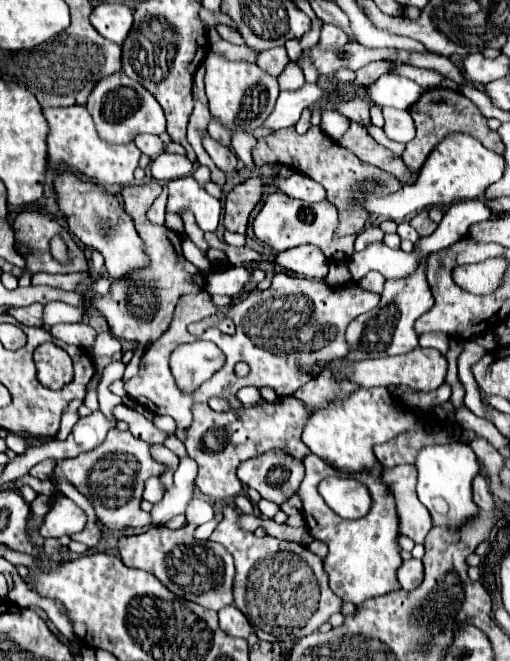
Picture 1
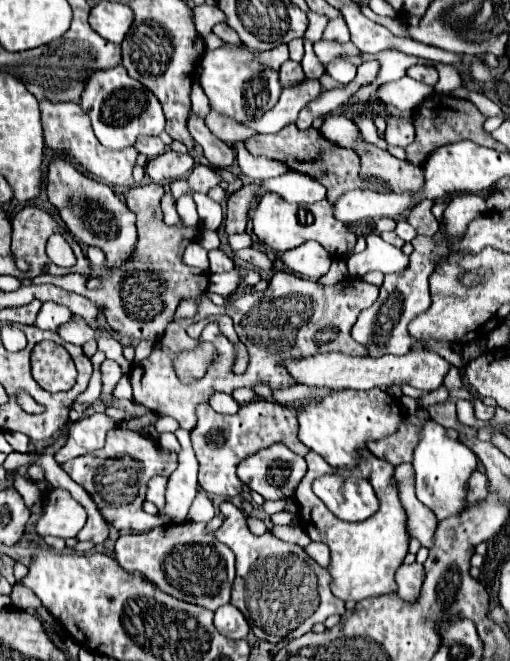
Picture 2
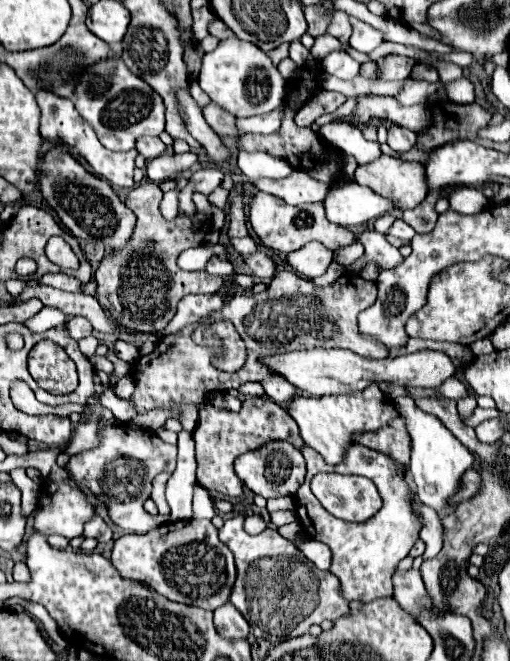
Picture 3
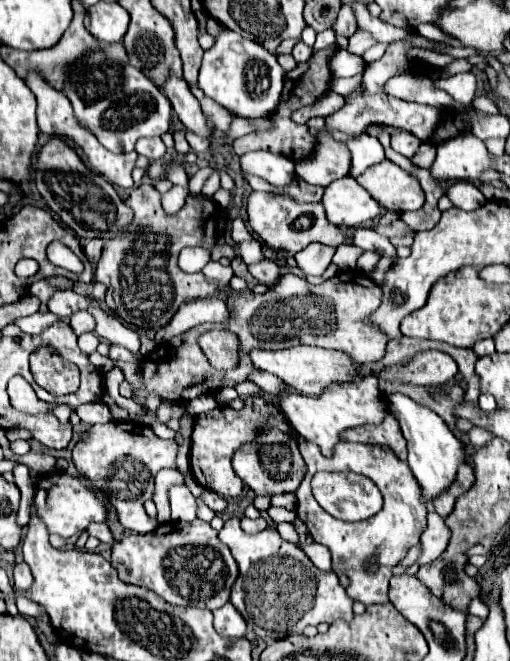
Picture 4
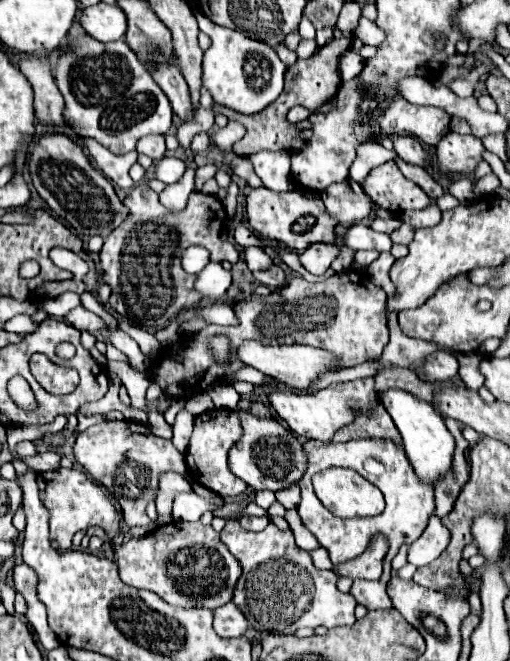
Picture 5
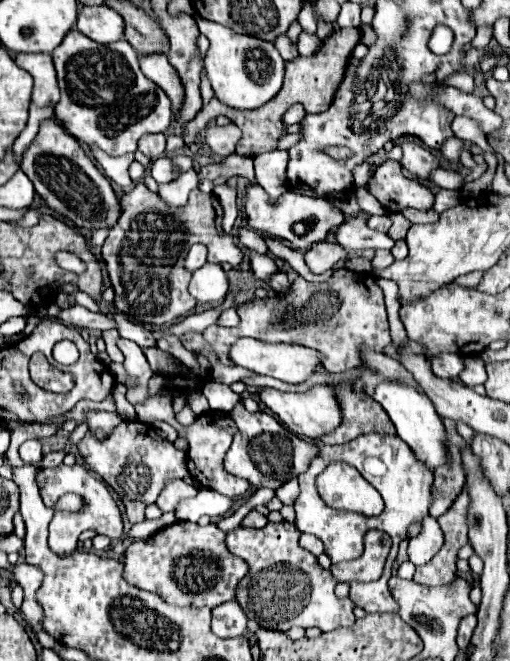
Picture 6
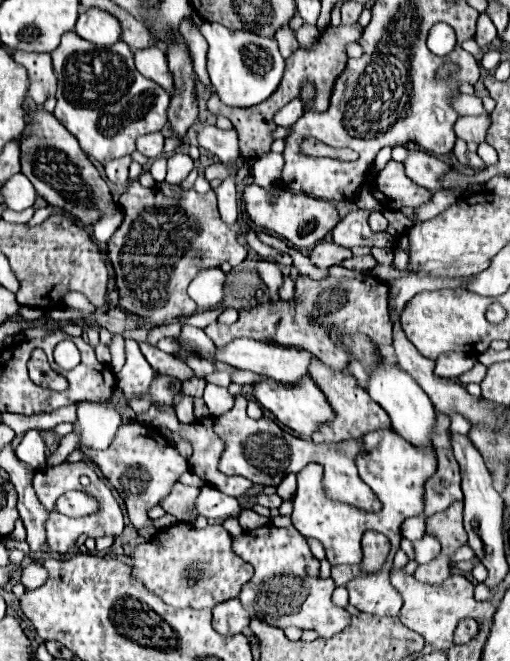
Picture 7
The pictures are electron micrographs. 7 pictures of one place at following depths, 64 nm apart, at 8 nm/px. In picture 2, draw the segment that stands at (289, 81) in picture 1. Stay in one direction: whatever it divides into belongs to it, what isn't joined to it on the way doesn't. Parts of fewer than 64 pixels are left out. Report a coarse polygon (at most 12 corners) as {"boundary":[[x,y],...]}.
{"boundary":[[284,62],[280,84],[298,86],[304,80],[300,62]]}

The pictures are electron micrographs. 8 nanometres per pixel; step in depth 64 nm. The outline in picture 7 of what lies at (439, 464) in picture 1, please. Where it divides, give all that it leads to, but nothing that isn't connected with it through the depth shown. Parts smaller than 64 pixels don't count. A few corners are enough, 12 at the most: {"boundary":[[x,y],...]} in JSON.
{"boundary":[[392,362],[370,372],[368,394],[410,444],[432,446],[436,412]]}

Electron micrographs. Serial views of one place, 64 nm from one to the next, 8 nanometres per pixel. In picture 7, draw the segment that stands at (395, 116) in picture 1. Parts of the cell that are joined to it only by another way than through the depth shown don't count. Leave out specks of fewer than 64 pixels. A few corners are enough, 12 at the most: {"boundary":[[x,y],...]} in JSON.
{"boundary":[[408,150],[408,178],[430,192],[444,190],[450,166],[424,150]]}

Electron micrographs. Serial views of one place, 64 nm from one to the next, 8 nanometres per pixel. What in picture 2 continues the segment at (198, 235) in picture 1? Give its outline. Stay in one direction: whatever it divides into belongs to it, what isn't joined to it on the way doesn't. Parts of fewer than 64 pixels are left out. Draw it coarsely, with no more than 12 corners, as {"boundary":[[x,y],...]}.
{"boundary":[[182,196],[176,209],[185,226],[198,224],[198,214],[190,196]]}

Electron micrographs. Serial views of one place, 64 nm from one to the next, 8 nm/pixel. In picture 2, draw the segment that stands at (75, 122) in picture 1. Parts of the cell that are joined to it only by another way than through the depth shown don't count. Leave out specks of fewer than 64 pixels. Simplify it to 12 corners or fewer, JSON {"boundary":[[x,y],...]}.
{"boundary":[[40,102],[46,146],[98,182],[132,186],[136,148],[110,150],[78,104]]}

